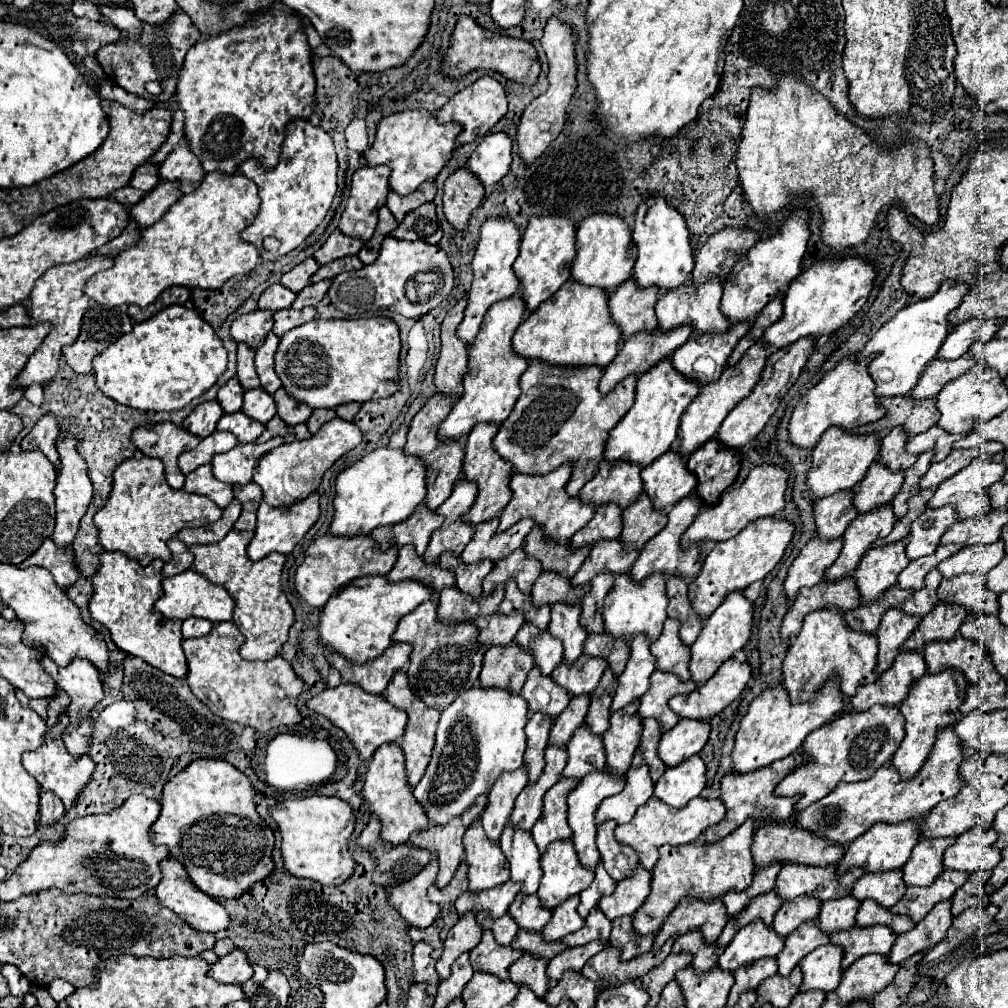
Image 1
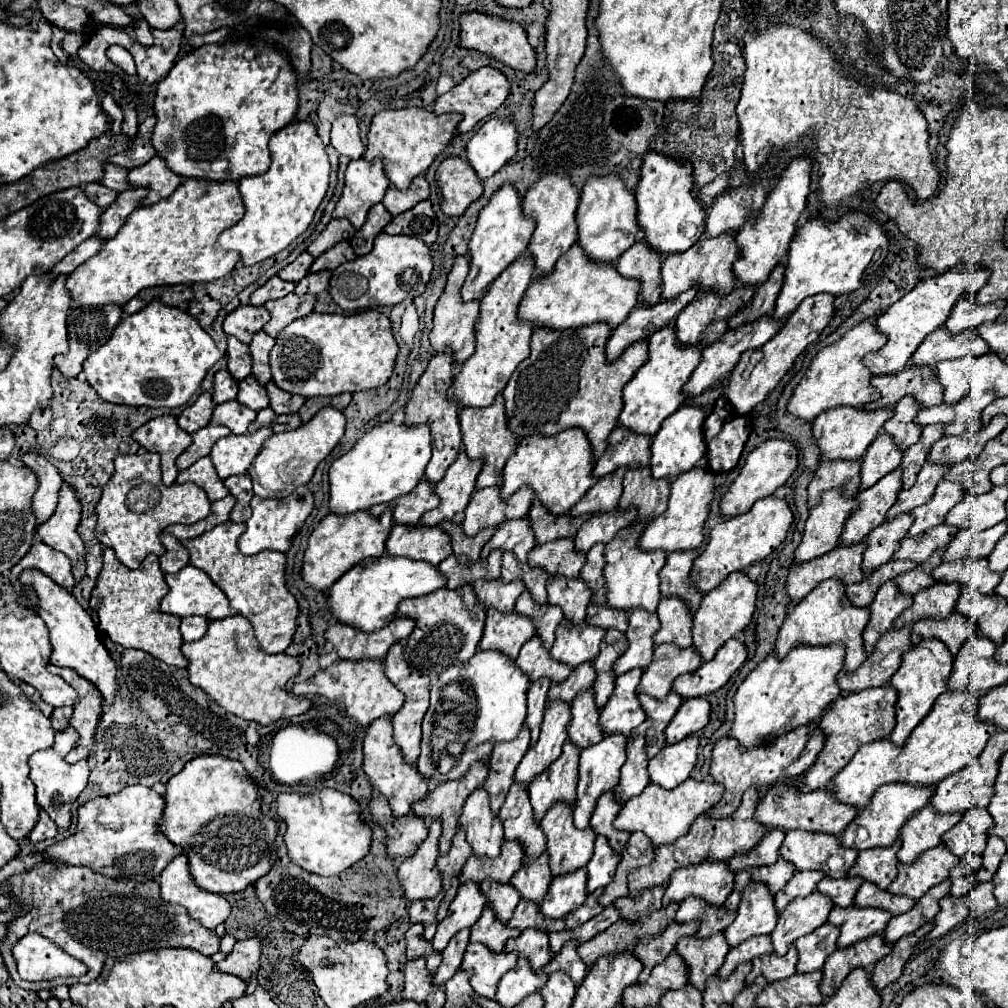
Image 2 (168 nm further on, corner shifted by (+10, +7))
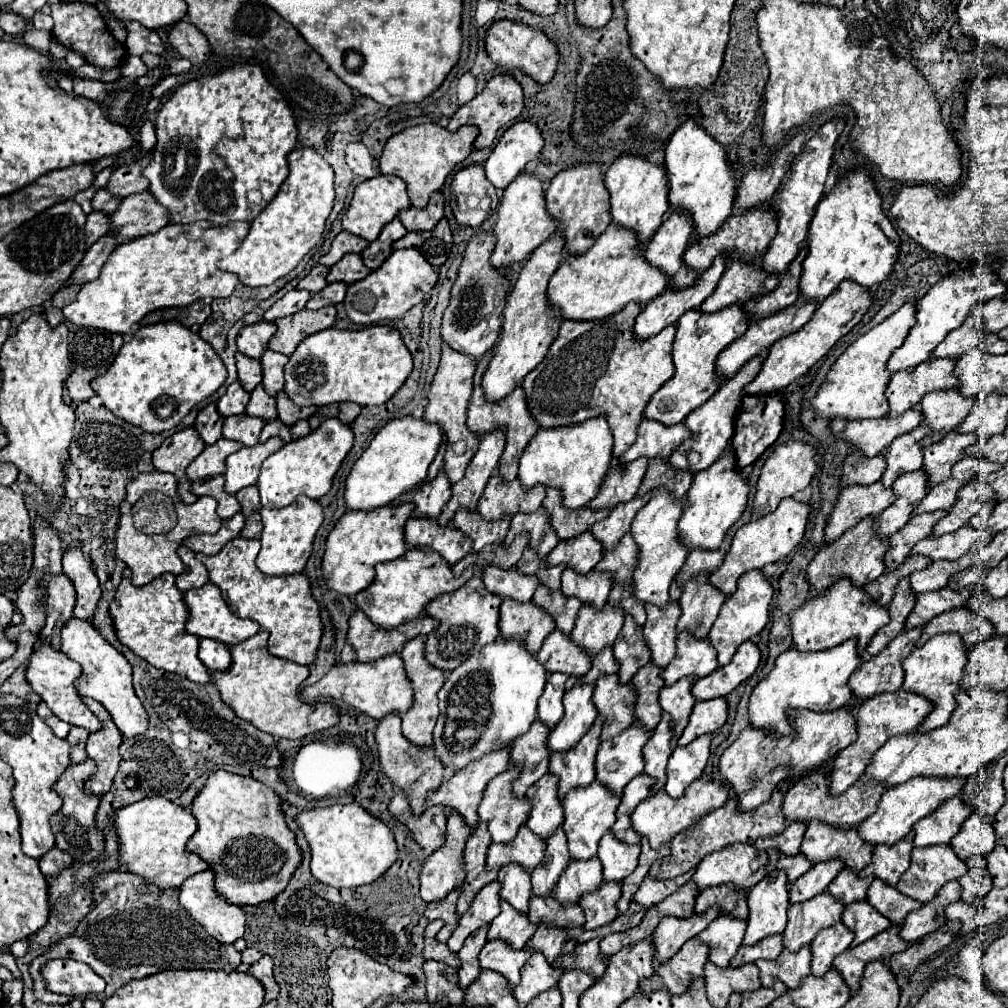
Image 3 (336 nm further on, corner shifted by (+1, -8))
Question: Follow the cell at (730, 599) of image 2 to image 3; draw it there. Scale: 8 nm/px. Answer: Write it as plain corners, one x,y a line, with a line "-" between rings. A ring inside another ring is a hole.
761,570
747,572
747,574
743,574
739,578
737,592
731,594
725,600
725,604
721,606
721,612
719,612
715,624
713,624
713,628
709,632
709,642
717,650
717,662
719,662
719,666
729,664
731,658
733,658
733,654
735,654
735,650
743,642
751,640
753,636
757,636
765,628
765,624
769,620
771,598
773,598
773,588
771,588
771,584
767,582
767,578
763,576

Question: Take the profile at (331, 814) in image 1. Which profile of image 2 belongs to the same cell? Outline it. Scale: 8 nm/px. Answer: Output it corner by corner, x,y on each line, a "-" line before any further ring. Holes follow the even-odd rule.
320,789
312,795
280,793
272,803
272,815
286,821
286,845
290,859
316,875
340,875
370,851
372,829
360,817
360,803
336,789

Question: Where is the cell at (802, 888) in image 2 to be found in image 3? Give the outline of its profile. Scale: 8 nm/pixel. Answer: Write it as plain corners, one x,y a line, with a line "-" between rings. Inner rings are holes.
829,860
829,862
815,864
809,872
805,872
801,878
797,878
791,884
789,904
799,904
805,900
811,900
813,896
823,894
841,870
843,870
841,860

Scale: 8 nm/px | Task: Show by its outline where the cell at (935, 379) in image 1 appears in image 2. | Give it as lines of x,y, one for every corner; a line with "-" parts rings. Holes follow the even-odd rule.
944,325
930,333
922,341
920,349
912,355
912,365
926,365
936,369
936,363
944,359
958,359
964,355
984,355
988,353
988,343
980,337
978,329
966,329
960,335
952,335

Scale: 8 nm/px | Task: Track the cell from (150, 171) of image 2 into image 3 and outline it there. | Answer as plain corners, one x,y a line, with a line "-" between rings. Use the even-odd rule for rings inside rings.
149,190
123,198
117,212
111,214
111,230
117,230
119,242
133,240
137,236
153,234
169,224
169,210
157,200

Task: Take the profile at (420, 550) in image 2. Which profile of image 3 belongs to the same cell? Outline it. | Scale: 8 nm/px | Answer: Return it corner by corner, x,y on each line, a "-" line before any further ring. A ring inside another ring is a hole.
409,518
405,524
407,548
435,550
449,566
471,552
471,540
455,526
439,526
429,518

